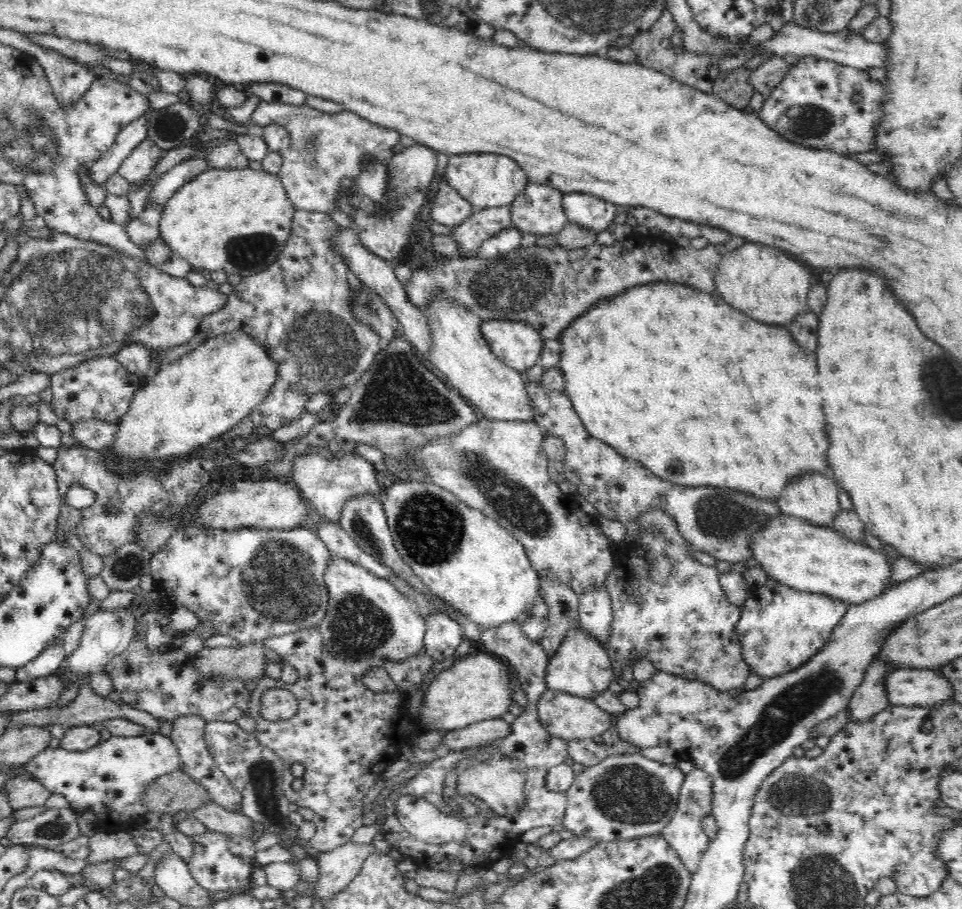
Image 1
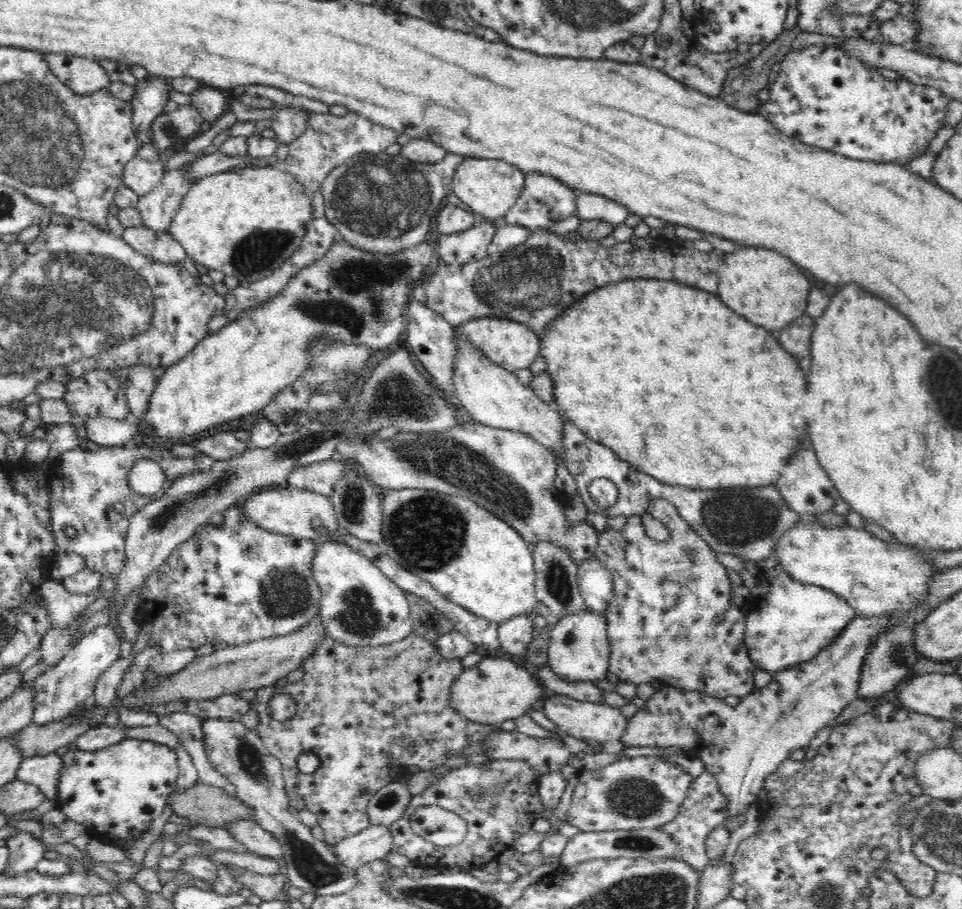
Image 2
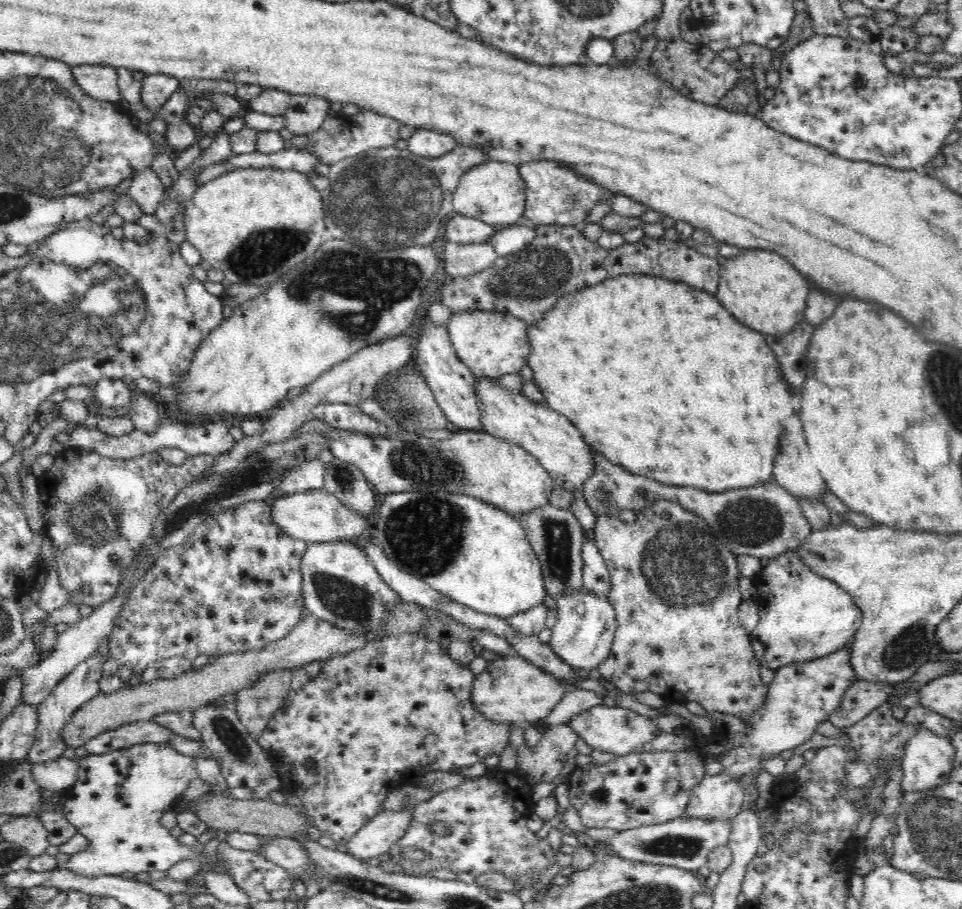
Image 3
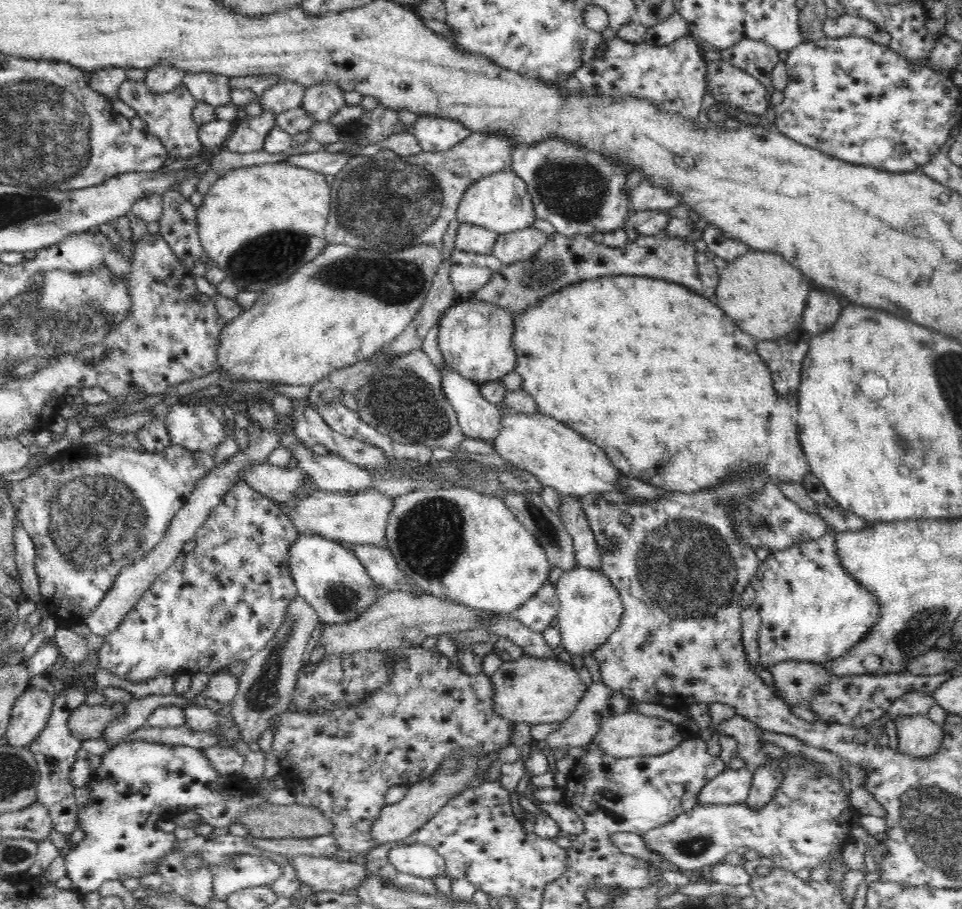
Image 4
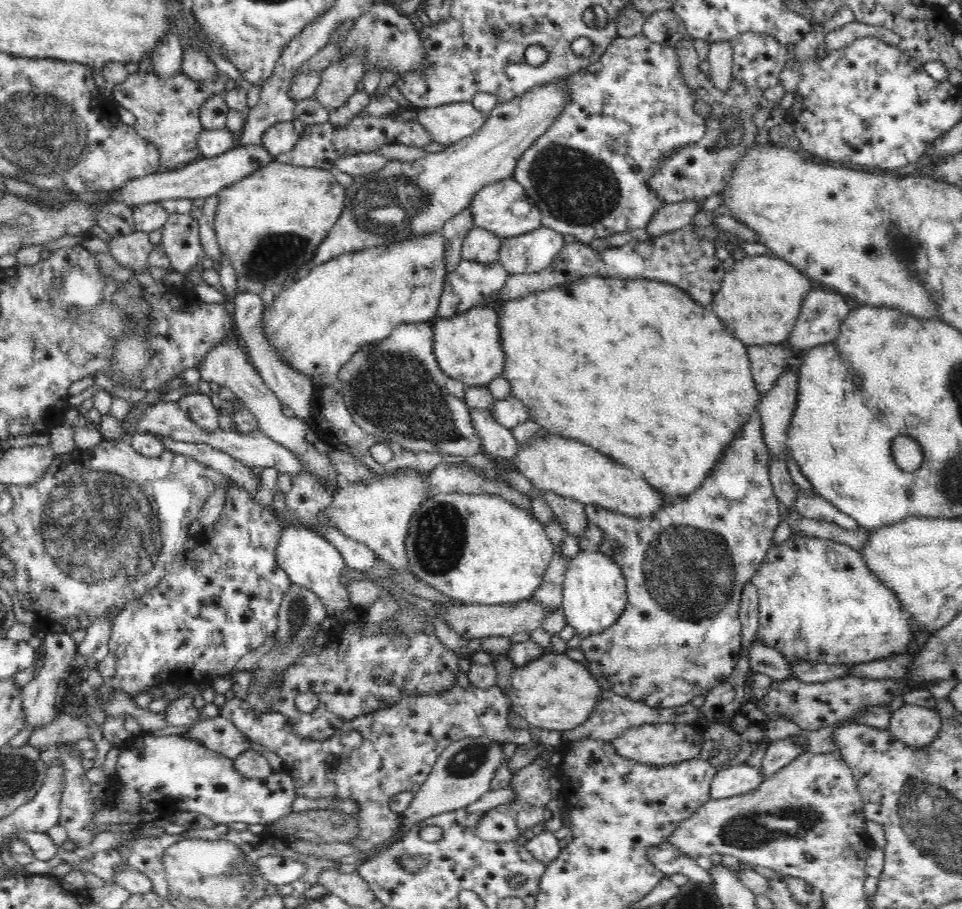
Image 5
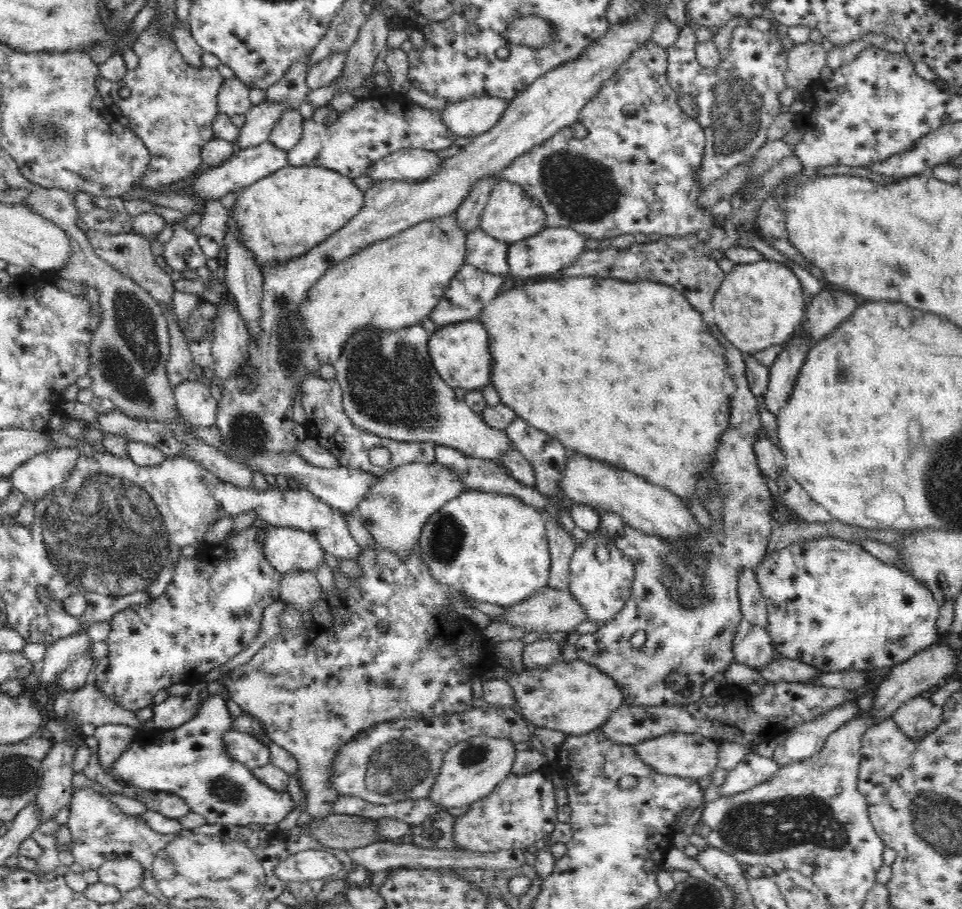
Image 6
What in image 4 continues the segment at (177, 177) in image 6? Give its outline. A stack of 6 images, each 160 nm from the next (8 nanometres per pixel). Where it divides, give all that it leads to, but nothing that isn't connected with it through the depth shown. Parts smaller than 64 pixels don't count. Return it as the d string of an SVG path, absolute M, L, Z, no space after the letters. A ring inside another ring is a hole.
M127 79L123 82L118 96L122 102L136 110L138 116L146 122L146 130L160 137L169 152L171 160L185 160L190 162L205 151L199 139L199 127L193 119L192 113L197 100L192 93L181 85L177 90L162 95L152 94L145 86L145 82L134 82Z

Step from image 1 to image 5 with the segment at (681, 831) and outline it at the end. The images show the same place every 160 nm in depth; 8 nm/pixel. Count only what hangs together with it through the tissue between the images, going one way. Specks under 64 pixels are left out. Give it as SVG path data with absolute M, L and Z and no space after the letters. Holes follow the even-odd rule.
M741 763L731 767L719 767L710 787L710 798L720 800L745 795L756 790L762 781L758 766Z

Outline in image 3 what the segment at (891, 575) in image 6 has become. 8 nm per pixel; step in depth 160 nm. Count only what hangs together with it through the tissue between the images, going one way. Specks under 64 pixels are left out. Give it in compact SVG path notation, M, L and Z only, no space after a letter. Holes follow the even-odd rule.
M796 550L770 559L758 573L756 579L756 603L759 619L754 630L749 633L755 657L762 667L777 671L792 663L805 663L822 658L852 640L861 625L862 613L843 588L825 578L819 578L801 563Z

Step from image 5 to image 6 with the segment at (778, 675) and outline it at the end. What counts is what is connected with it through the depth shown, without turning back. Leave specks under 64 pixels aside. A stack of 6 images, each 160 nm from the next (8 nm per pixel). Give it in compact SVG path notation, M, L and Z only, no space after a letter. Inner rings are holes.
M742 618L738 634L734 636L734 656L740 664L760 671L778 659L771 636L766 629L750 624Z

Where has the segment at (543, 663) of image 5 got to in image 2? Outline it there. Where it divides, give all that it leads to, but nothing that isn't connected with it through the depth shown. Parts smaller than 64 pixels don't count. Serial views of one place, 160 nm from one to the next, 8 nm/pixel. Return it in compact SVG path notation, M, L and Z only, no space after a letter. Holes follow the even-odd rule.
M508 656L482 657L472 668L462 672L451 682L448 707L471 724L497 725L505 720L514 720L521 714L539 708L544 691L524 666L514 663Z

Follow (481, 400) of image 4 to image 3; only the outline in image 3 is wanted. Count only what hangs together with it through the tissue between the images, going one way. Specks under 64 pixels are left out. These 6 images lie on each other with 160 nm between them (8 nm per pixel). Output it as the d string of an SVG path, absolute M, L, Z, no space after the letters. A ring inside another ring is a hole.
M426 318L426 324L421 330L420 336L417 337L416 347L412 348L413 360L421 369L421 374L432 391L435 403L443 410L453 429L482 431L477 400L473 394L473 382L476 376L458 357L450 341L447 325L438 326Z

